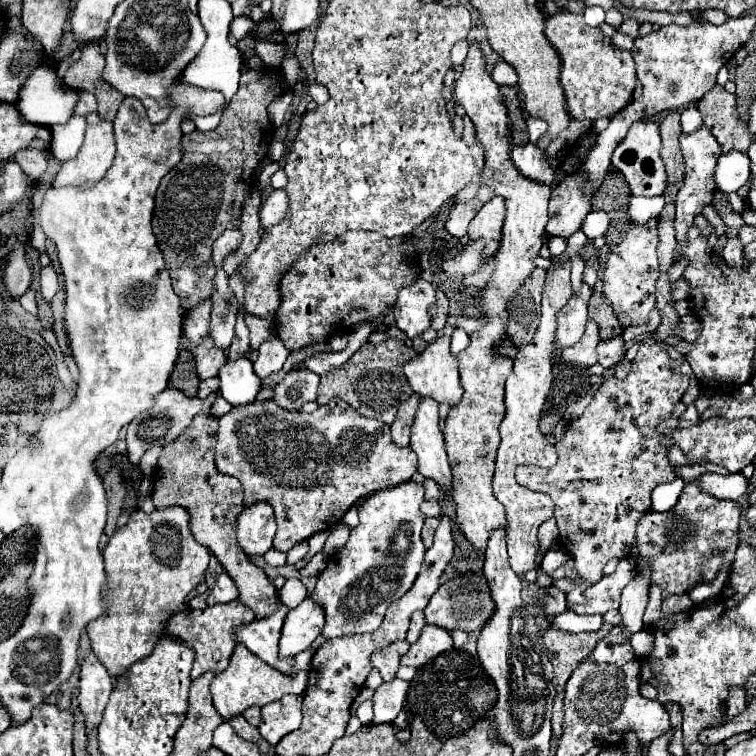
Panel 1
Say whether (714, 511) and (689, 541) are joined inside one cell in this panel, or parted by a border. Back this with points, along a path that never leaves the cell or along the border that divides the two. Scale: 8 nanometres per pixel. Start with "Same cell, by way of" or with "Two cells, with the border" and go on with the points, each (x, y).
Same cell, by way of (709, 531)

